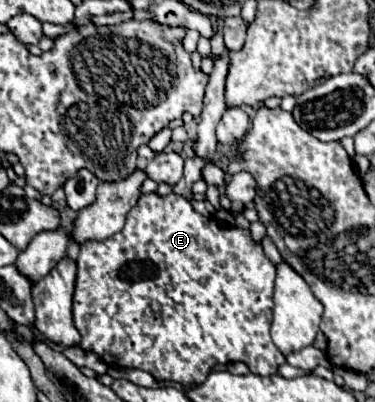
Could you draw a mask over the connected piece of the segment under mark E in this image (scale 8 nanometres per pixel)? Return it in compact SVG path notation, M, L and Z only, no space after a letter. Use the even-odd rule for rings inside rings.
M156 193L142 195L138 199L138 203L130 209L130 213L126 217L126 225L122 231L108 237L106 241L100 241L100 243L88 241L80 247L78 279L76 279L76 291L74 291L74 325L82 335L80 347L84 351L94 351L96 355L100 355L100 359L104 357L106 365L110 365L110 367L142 369L142 371L148 371L156 379L166 379L166 381L174 381L180 385L190 385L190 383L200 385L206 381L210 369L216 363L226 365L230 361L244 361L248 365L248 369L256 375L264 375L264 377L274 375L276 369L286 361L284 355L278 351L278 347L270 339L270 321L272 321L272 307L274 307L274 303L272 303L274 275L276 275L276 267L266 259L262 245L252 241L248 229L220 227L214 219L196 213L192 209L190 201L186 201L174 193L170 193L166 197L160 197ZM152 301L158 301L158 305L160 305L158 315L154 315L154 311L150 309Z

